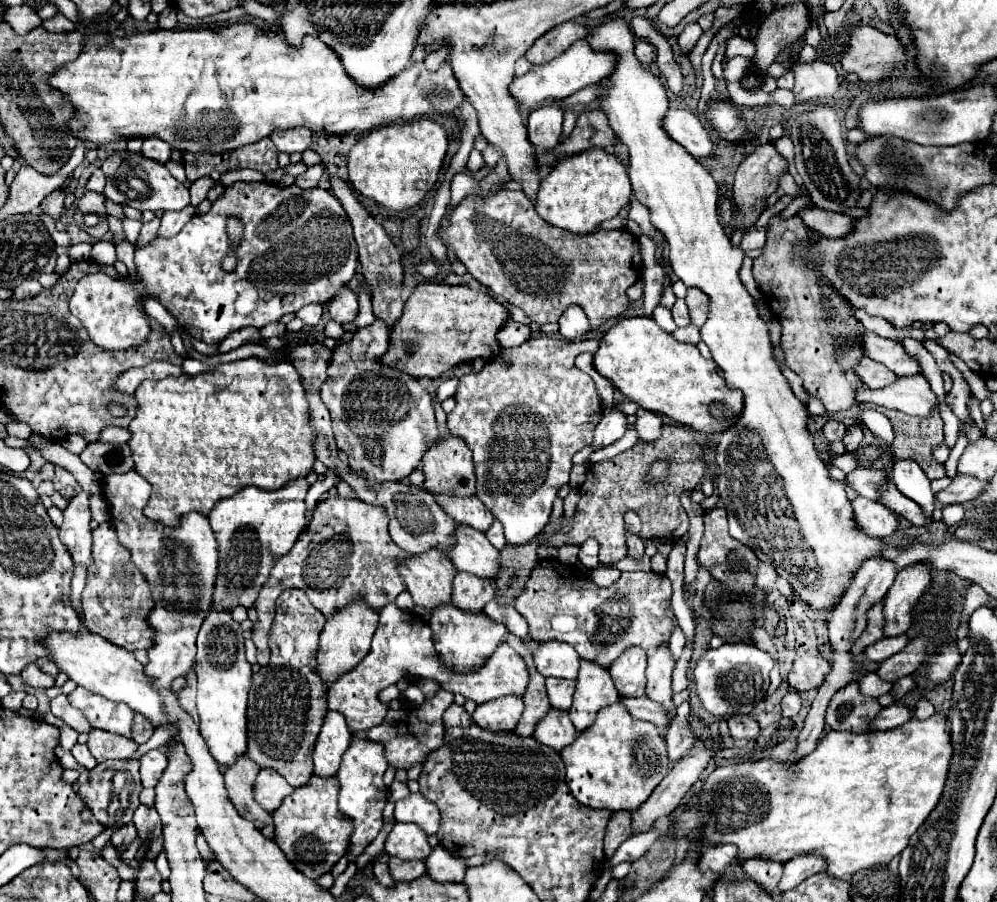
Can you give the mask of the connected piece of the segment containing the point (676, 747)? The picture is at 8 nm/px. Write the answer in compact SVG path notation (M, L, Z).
M677 713L677 719L673 721L673 725L667 729L665 741L667 741L667 751L669 751L669 759L671 763L679 761L695 743L695 737L687 731L691 731L687 725L683 725L687 713Z

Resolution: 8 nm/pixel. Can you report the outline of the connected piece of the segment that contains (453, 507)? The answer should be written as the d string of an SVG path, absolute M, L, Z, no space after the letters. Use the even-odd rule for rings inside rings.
M437 493L435 501L449 513L457 523L465 523L475 527L477 531L487 531L493 523L491 511L477 497L447 497Z

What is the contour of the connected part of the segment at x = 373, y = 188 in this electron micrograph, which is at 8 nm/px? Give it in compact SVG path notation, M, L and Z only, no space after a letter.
M413 119L407 123L391 123L375 127L359 137L349 153L349 183L363 197L375 199L379 205L401 211L417 205L439 179L445 157L445 129L431 119Z

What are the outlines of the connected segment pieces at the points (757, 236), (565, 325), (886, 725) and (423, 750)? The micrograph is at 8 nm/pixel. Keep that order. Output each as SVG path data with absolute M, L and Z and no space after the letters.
M749 229L749 231L743 235L743 241L741 241L741 249L743 249L743 251L763 249L763 247L765 247L765 229L761 229L761 231Z
M569 305L561 319L559 319L559 333L567 339L567 341L579 341L583 339L583 335L591 329L587 315L583 313L583 309L579 305Z
M893 703L893 705L885 707L885 709L875 717L875 721L871 721L869 729L871 729L871 731L893 729L893 727L903 725L909 717L913 717L913 713L911 713L903 703Z
M441 689L435 697L425 699L425 703L419 709L407 709L407 711L405 709L399 709L399 711L389 709L383 725L363 731L363 733L357 733L357 735L383 743L389 765L393 765L395 769L409 769L413 763L423 763L431 751L439 749L443 745L445 731L443 731L441 717L451 703L453 703L453 693Z

